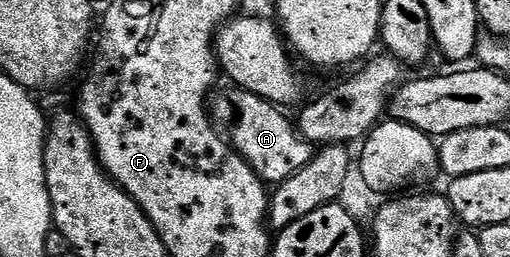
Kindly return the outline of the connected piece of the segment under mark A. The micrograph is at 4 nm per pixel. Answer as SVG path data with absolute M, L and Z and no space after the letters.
M234 87L231 90L231 93L222 93L218 98L213 98L213 116L216 121L218 116L219 126L227 125L230 128L230 133L234 136L234 145L238 148L237 156L245 161L251 170L255 169L263 182L286 181L313 160L316 154L315 146L302 136L293 120L290 122L282 114L285 112L279 106L265 101L255 93L249 93L247 89Z

